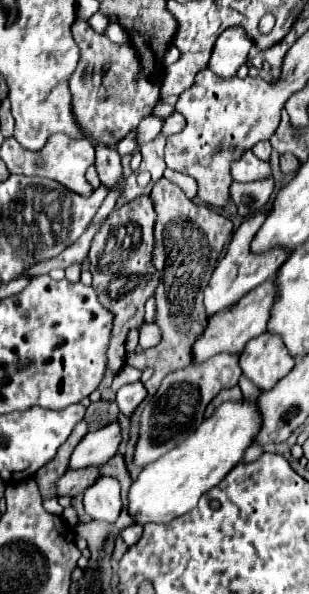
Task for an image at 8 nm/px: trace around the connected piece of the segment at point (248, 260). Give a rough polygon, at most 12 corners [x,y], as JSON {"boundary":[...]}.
{"boundary":[[265,214],[245,218],[205,288],[205,314],[277,274],[285,252],[251,256]]}

